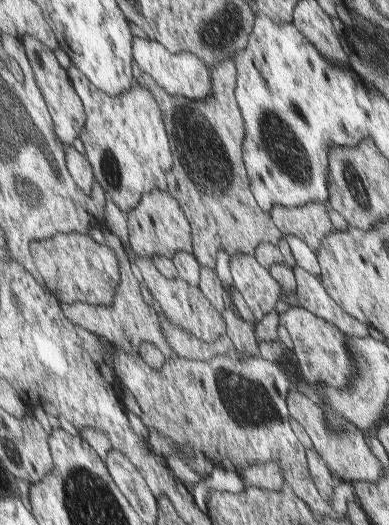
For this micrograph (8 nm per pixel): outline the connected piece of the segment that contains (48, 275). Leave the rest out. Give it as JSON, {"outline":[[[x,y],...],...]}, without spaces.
{"outline":[[[59,232],[54,237],[33,241],[31,248],[48,289],[62,302],[111,306],[116,300],[123,273],[121,261],[109,245],[97,243],[83,232]]]}

